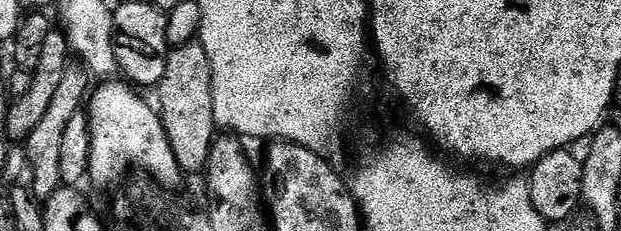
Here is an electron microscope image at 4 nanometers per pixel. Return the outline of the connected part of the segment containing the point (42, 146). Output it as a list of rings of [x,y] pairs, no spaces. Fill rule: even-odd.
[[[69,65],[54,92],[54,97],[50,99],[50,108],[46,108],[42,120],[23,143],[26,174],[29,179],[32,177],[32,183],[30,183],[32,197],[41,204],[47,202],[50,196],[54,196],[54,192],[62,185],[62,135],[66,132],[67,121],[81,111],[89,97],[88,81],[90,81],[90,75],[83,65]]]

